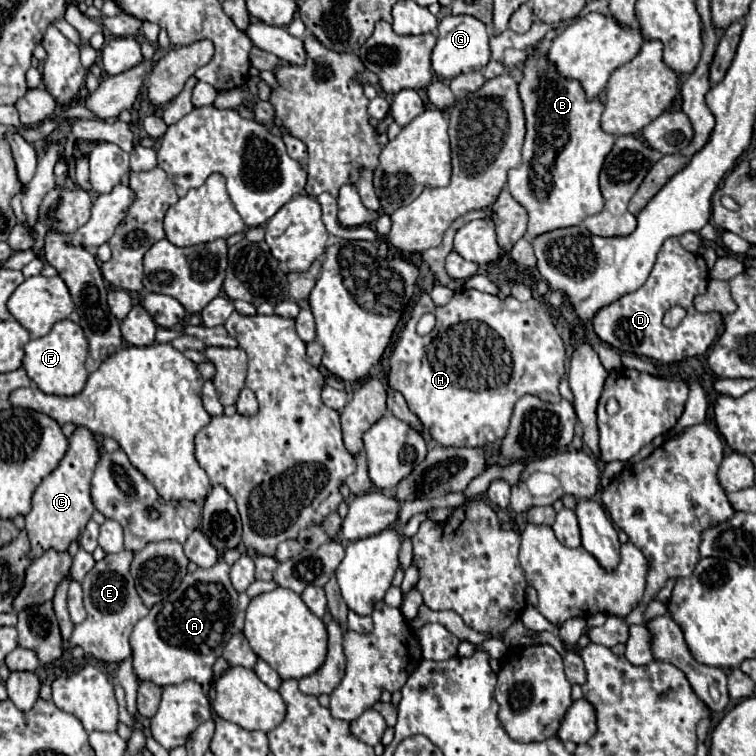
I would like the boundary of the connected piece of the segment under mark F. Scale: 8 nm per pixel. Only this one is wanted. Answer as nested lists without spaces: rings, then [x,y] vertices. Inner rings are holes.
[[[65,319],[53,325],[53,329],[39,339],[31,339],[25,345],[25,357],[23,367],[35,385],[47,393],[47,395],[75,395],[85,387],[87,371],[85,371],[85,359],[89,353],[89,343],[85,339],[83,329]]]

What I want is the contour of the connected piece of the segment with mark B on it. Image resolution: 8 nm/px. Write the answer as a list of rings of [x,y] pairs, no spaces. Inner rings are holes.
[[[527,57],[519,95],[525,107],[527,135],[523,163],[509,171],[507,187],[513,199],[529,213],[527,239],[535,239],[539,233],[581,225],[587,217],[603,211],[605,201],[599,191],[599,171],[615,137],[601,131],[601,101],[587,101],[579,81],[563,79],[547,57]]]

